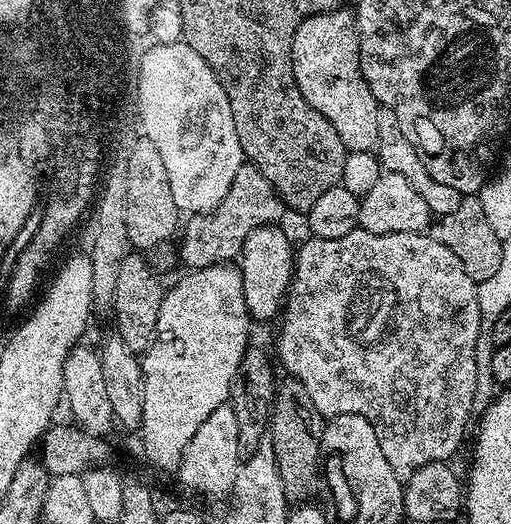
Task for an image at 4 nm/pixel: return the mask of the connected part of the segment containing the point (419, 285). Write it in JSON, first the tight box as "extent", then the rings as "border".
{"extent":[277,228,482,476],"border":[[[359,228],[359,229],[357,229],[357,230],[353,230],[353,231],[352,231],[352,232],[348,232],[348,236],[336,236],[336,240],[324,240],[324,239],[323,239],[323,238],[316,238],[316,237],[313,237],[313,236],[310,236],[310,237],[307,237],[307,239],[308,239],[308,240],[307,240],[307,242],[306,242],[306,243],[304,243],[304,244],[303,244],[303,246],[301,246],[301,245],[299,245],[299,246],[298,246],[298,247],[297,247],[297,250],[296,250],[296,257],[295,257],[295,259],[294,259],[294,278],[293,278],[293,279],[292,279],[292,281],[291,281],[291,282],[290,282],[290,289],[289,289],[289,291],[288,291],[288,293],[287,293],[287,295],[286,295],[286,301],[285,301],[285,303],[284,303],[284,305],[283,305],[283,308],[282,308],[282,312],[281,312],[281,315],[280,315],[280,323],[281,323],[281,322],[282,322],[282,327],[280,327],[280,328],[279,328],[279,330],[278,330],[278,358],[279,358],[279,359],[278,359],[278,358],[277,358],[277,361],[278,361],[278,362],[279,362],[279,363],[280,363],[280,366],[281,366],[281,362],[280,362],[280,361],[282,361],[282,366],[283,366],[283,368],[284,368],[284,369],[286,369],[286,371],[285,371],[285,373],[286,373],[286,374],[287,374],[287,375],[289,375],[289,377],[292,377],[292,378],[295,378],[295,379],[296,379],[296,380],[300,380],[300,384],[304,384],[304,389],[306,389],[306,390],[307,390],[307,391],[308,391],[308,396],[312,396],[312,404],[316,404],[316,408],[317,408],[317,409],[318,409],[318,411],[320,411],[320,413],[321,413],[321,414],[322,414],[322,416],[323,416],[323,419],[326,419],[326,420],[329,420],[329,419],[331,419],[331,418],[335,418],[335,417],[336,417],[336,416],[340,416],[340,415],[341,415],[341,414],[359,414],[359,415],[360,415],[360,416],[364,416],[364,420],[368,420],[368,424],[372,424],[372,428],[376,428],[376,440],[380,440],[380,448],[381,448],[381,450],[383,450],[383,451],[384,451],[384,456],[385,456],[385,457],[386,457],[386,458],[387,458],[387,460],[388,460],[388,464],[392,464],[392,468],[393,468],[393,469],[394,469],[394,470],[395,470],[395,472],[397,472],[397,473],[398,473],[398,475],[399,475],[399,476],[408,476],[408,475],[410,475],[410,474],[411,474],[411,473],[412,473],[412,472],[413,472],[413,470],[419,470],[419,469],[420,469],[420,468],[424,468],[424,464],[432,464],[432,463],[433,463],[433,462],[445,462],[445,461],[447,461],[447,460],[450,460],[450,459],[453,459],[453,457],[452,457],[452,456],[453,456],[453,454],[454,454],[454,453],[456,453],[456,452],[457,452],[457,450],[458,450],[458,445],[460,445],[460,444],[461,444],[461,442],[462,442],[462,437],[464,437],[464,436],[465,436],[465,434],[466,434],[466,424],[467,424],[467,423],[468,423],[468,422],[469,422],[469,420],[472,420],[472,415],[473,415],[473,408],[472,408],[472,398],[473,398],[473,396],[474,396],[474,393],[475,393],[475,391],[476,391],[476,359],[475,359],[475,349],[476,349],[476,342],[477,342],[477,341],[478,341],[478,337],[479,337],[479,336],[480,336],[480,330],[481,330],[481,326],[482,326],[482,317],[481,317],[481,316],[480,316],[480,300],[479,300],[479,299],[478,299],[478,283],[476,283],[476,282],[474,282],[474,281],[473,281],[473,280],[472,280],[472,276],[468,276],[468,272],[464,272],[464,264],[460,264],[460,259],[459,259],[459,258],[458,258],[458,257],[457,257],[457,256],[456,256],[456,255],[455,255],[455,254],[454,254],[454,253],[452,253],[452,248],[448,248],[448,247],[447,247],[447,246],[445,246],[445,245],[444,245],[444,244],[443,244],[443,243],[442,243],[442,241],[440,241],[440,240],[439,240],[439,239],[438,239],[438,238],[437,238],[437,237],[436,237],[436,236],[435,236],[435,235],[434,235],[434,234],[433,234],[433,233],[430,233],[430,232],[423,232],[423,233],[421,233],[421,234],[417,234],[417,233],[416,233],[416,232],[388,232],[388,233],[387,233],[387,234],[373,234],[373,233],[372,233],[372,232],[368,232],[368,231],[367,231],[367,230],[364,230],[364,229],[361,229],[361,228]]]}

